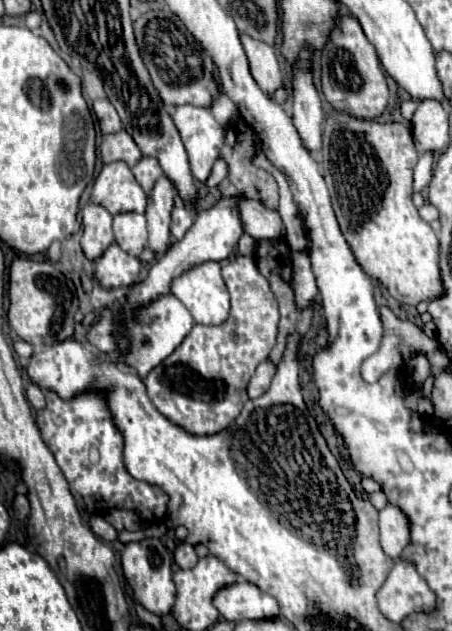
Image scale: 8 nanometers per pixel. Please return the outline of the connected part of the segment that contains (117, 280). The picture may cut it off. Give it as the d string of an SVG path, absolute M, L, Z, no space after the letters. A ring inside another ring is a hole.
M111 244L97 260L95 260L95 276L103 288L119 288L131 286L141 270L141 262L135 256L129 256L119 248L119 244Z

